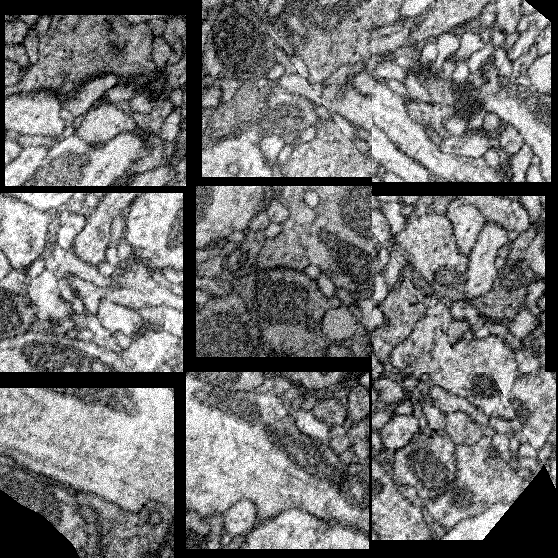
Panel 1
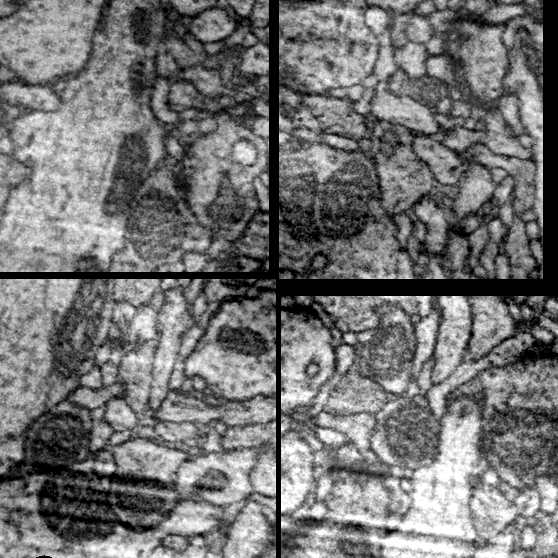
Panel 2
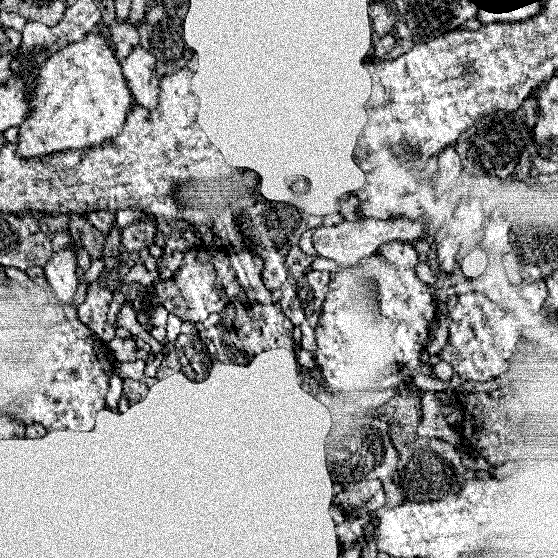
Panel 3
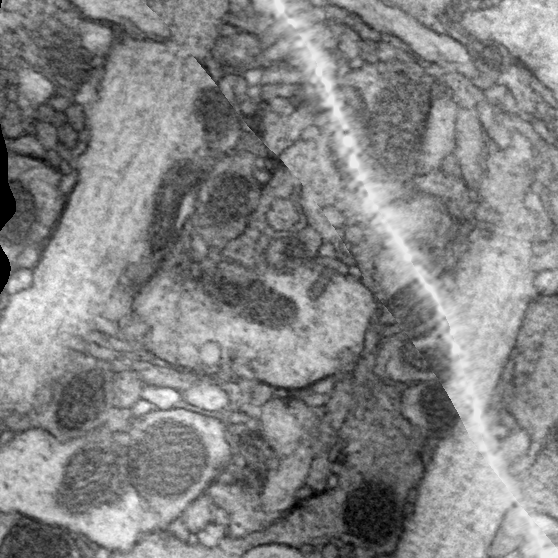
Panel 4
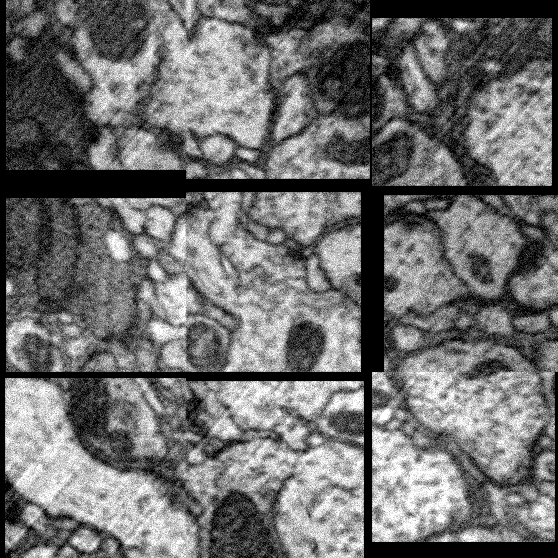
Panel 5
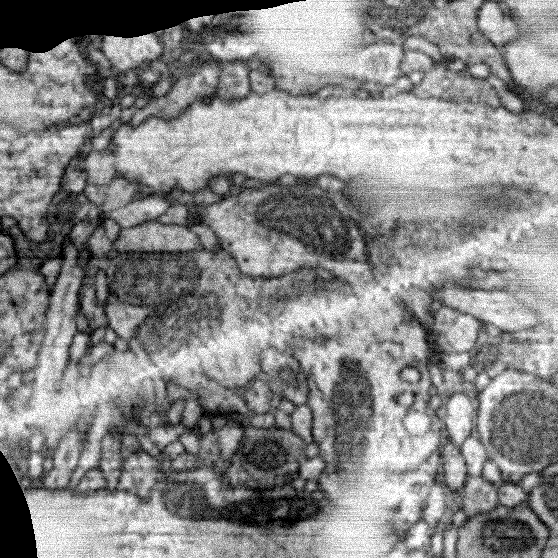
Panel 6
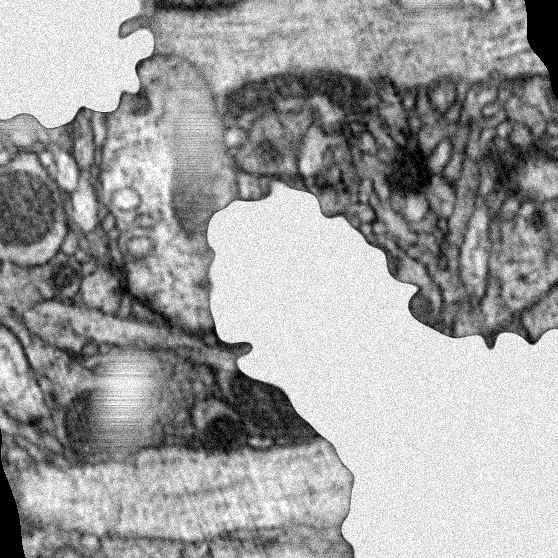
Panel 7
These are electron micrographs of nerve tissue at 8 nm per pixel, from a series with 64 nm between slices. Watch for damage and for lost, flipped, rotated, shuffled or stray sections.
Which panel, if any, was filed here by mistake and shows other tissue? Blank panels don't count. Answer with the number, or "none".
5

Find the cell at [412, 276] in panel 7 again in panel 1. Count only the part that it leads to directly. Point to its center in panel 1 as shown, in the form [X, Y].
[352, 234]

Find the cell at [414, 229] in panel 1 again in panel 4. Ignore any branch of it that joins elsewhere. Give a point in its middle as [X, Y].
[440, 139]

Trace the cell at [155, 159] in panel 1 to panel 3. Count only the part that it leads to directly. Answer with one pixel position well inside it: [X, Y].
[482, 345]

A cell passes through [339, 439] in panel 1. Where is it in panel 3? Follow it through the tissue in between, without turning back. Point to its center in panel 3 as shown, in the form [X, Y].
[104, 221]

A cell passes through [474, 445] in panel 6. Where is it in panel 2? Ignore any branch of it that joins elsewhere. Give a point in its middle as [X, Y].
[120, 416]

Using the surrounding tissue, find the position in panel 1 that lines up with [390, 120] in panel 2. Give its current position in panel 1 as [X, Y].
[463, 292]

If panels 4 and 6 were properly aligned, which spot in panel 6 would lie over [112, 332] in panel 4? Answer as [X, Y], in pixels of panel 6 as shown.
[428, 522]

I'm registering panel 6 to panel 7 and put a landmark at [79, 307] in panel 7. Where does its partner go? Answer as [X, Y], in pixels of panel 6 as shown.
[477, 321]

